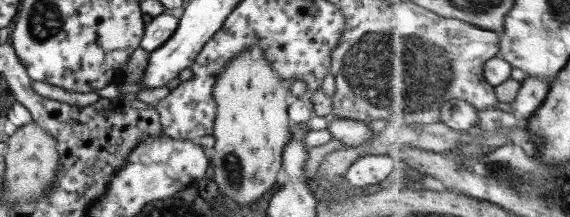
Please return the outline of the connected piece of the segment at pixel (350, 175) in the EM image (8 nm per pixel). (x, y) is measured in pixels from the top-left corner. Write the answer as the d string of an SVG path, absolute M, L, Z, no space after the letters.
M389 154L363 155L357 158L340 179L345 180L353 187L381 186L385 181L383 166L387 162L394 162Z

